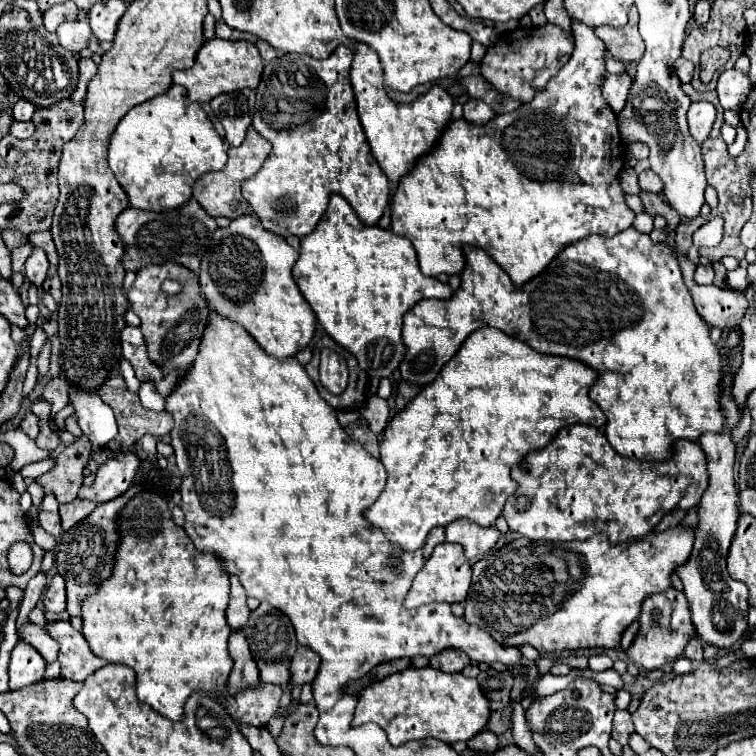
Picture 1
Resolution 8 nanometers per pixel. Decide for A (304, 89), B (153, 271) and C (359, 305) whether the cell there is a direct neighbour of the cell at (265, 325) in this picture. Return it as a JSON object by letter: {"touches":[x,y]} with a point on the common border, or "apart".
{"A":{"touches":[264,228]},"B":{"touches":[202,293]},"C":{"touches":[300,290]}}

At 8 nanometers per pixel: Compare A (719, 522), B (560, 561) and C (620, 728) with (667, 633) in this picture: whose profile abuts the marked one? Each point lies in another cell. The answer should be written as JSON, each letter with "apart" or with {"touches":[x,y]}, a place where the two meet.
{"A":{"touches":[690,612]},"B":{"touches":[648,596]},"C":"apart"}

